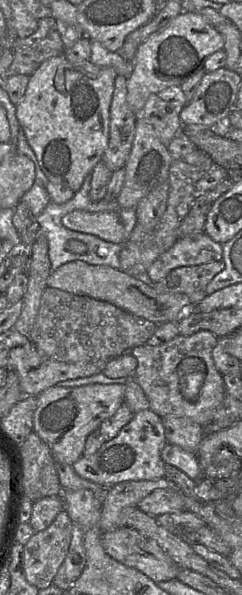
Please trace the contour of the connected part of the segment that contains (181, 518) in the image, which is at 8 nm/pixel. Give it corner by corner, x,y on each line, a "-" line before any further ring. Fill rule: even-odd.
185,510
161,514
156,517
156,521
189,545
198,543
198,530
206,526
203,519

